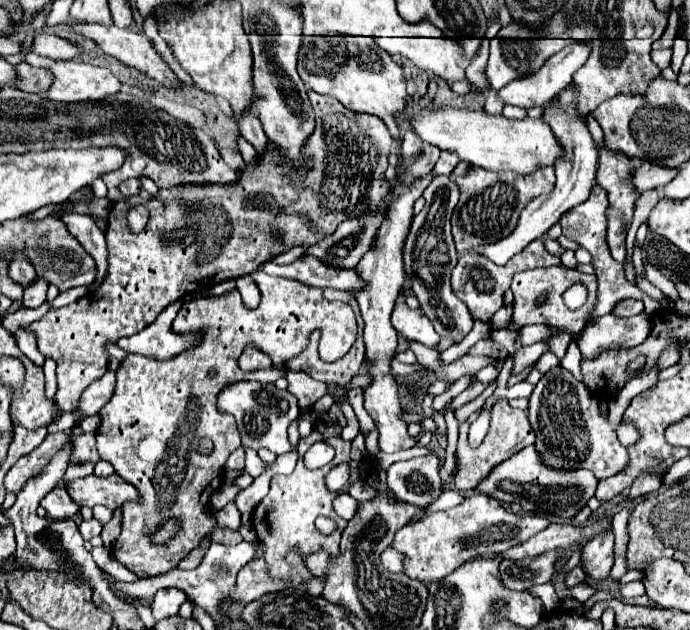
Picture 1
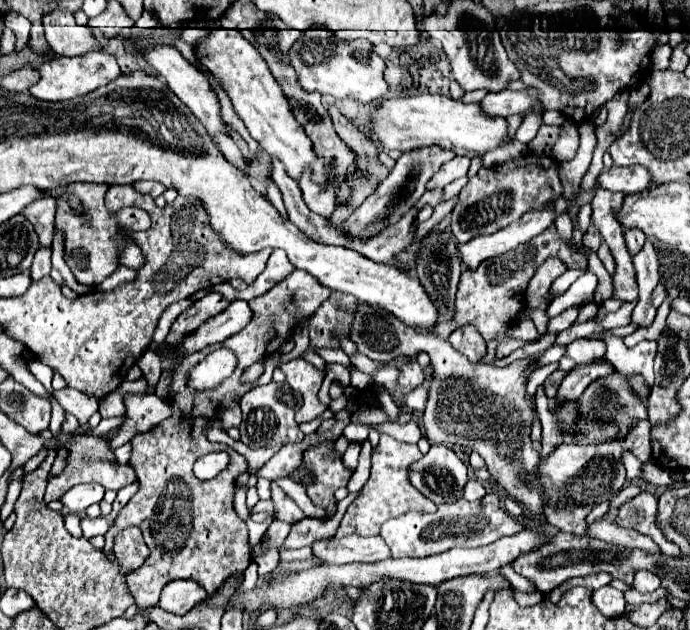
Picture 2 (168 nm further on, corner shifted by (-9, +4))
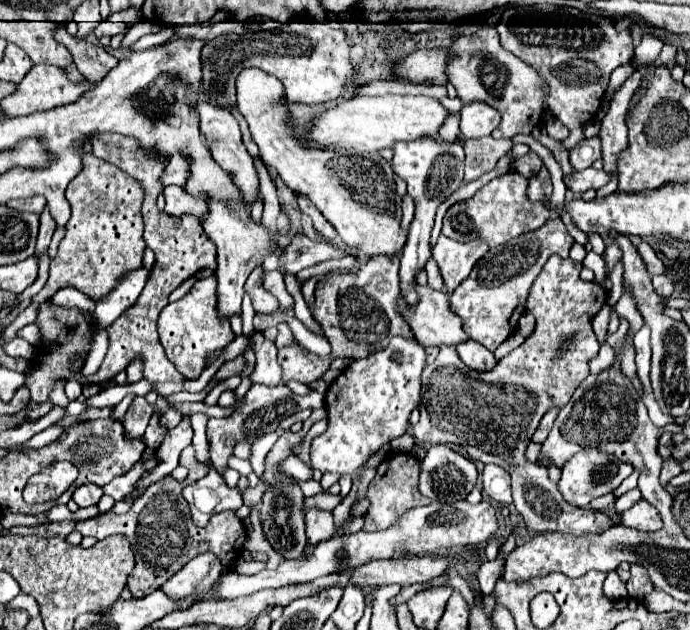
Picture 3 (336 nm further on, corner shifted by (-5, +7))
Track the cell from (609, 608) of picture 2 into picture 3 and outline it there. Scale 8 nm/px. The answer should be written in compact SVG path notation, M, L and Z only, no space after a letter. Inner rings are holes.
M609 571L607 573L607 579L605 579L605 585L603 585L603 591L609 599L621 599L621 597L627 597L627 589L625 589L625 581L619 579L619 575L615 571Z

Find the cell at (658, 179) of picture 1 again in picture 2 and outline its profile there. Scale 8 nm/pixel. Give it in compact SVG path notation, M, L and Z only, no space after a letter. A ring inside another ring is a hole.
M615 166L599 174L597 184L607 190L637 194L637 192L649 190L653 184L653 178L647 166Z

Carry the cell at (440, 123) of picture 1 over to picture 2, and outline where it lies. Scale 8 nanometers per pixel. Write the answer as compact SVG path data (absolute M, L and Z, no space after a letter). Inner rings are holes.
M439 94L383 100L373 116L373 126L375 126L375 138L383 144L383 148L389 150L395 148L401 152L419 146L437 144L445 150L453 150L455 154L473 158L473 156L483 156L485 152L515 140L513 136L509 136L507 118L485 114L481 104L465 104L461 100L453 100Z

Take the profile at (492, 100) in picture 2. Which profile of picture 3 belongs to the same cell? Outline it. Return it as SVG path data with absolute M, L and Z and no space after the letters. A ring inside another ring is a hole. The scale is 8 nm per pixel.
M469 103L461 109L461 135L465 139L479 139L491 135L499 125L499 113L483 103Z

